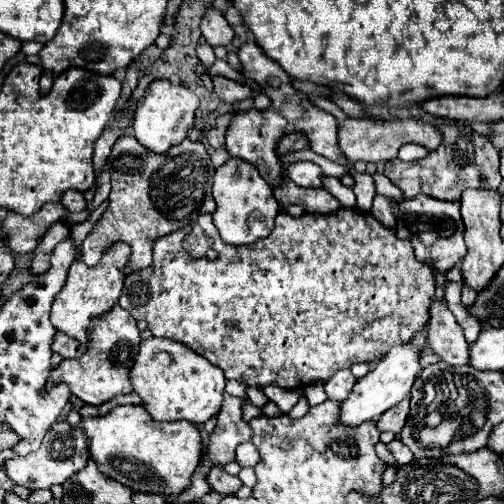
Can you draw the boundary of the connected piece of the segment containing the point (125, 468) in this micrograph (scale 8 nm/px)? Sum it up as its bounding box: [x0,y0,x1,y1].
[80,406,202,494]

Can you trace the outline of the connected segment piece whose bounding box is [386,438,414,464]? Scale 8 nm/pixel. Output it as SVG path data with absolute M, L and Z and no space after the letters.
M394 438L392 442L388 442L386 448L390 450L390 454L394 456L394 460L396 460L398 464L406 464L406 462L412 462L412 460L414 460L412 452L410 452L398 438Z

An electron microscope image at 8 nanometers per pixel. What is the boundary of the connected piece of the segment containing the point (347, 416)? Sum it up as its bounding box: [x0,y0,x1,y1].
[338,344,420,426]

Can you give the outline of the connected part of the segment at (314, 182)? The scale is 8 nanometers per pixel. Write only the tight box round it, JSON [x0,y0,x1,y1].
[282,162,322,188]

